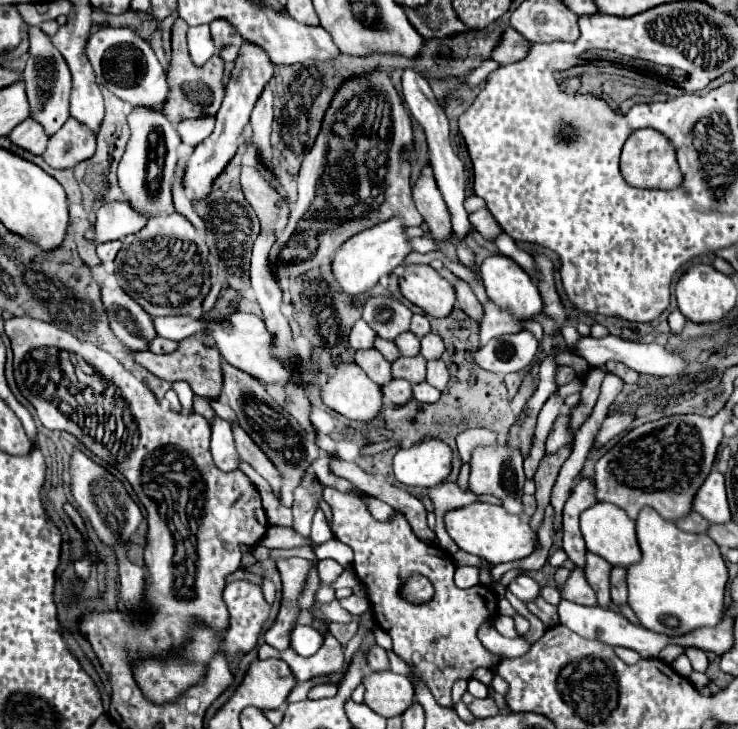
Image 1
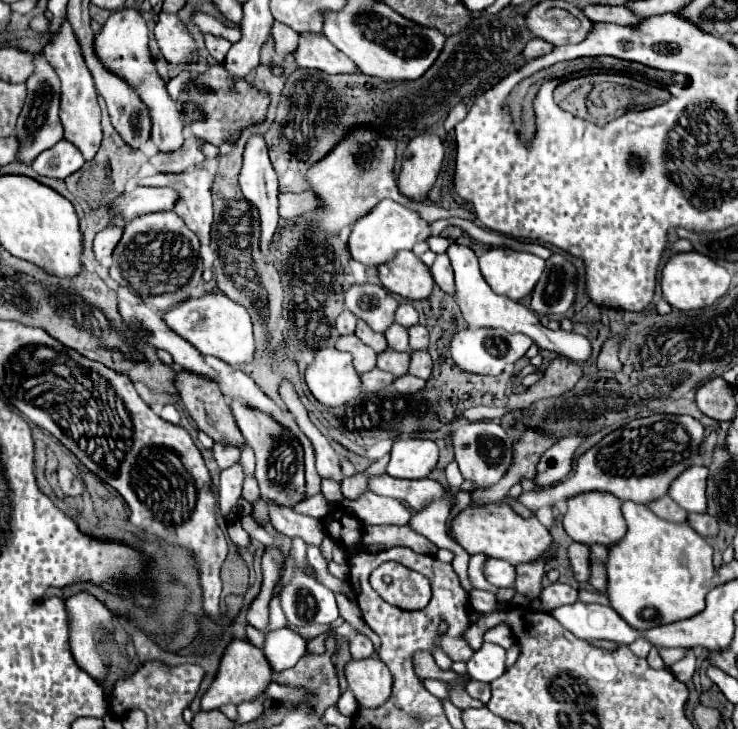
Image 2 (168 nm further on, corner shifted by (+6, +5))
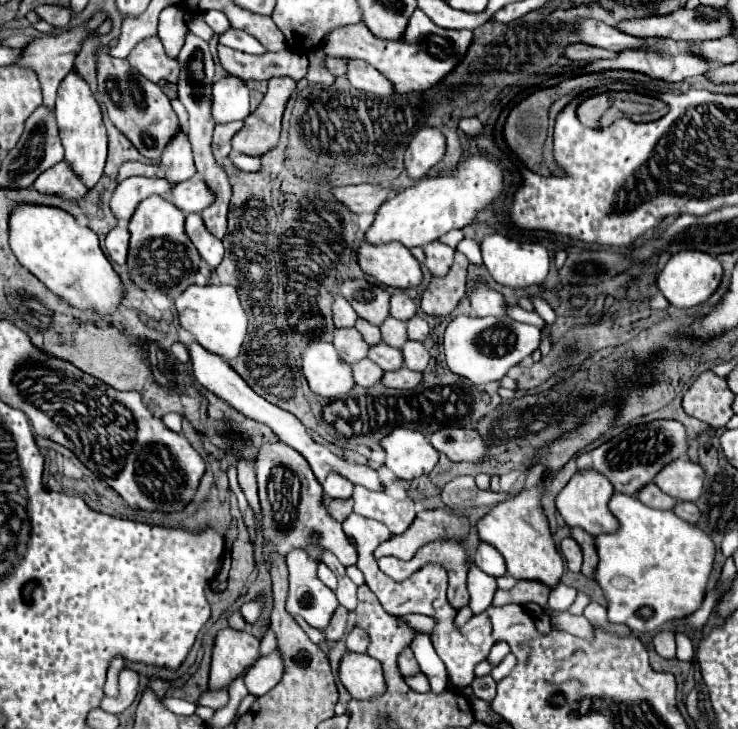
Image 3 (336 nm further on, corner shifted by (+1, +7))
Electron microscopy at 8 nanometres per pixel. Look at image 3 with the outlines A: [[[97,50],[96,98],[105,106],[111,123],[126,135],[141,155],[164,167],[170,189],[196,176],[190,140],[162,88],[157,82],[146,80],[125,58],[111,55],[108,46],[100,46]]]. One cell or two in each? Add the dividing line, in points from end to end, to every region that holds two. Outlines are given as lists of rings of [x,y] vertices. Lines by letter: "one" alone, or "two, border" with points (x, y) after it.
A: two, border (184, 132), (179, 132), (170, 141), (161, 153), (158, 162)

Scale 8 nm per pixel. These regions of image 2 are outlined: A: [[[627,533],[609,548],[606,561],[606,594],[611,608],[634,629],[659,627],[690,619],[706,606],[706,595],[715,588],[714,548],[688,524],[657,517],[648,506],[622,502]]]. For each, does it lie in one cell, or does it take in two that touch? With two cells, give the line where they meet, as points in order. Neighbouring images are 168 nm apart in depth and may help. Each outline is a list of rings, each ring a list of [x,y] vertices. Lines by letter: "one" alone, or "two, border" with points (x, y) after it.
A: one

